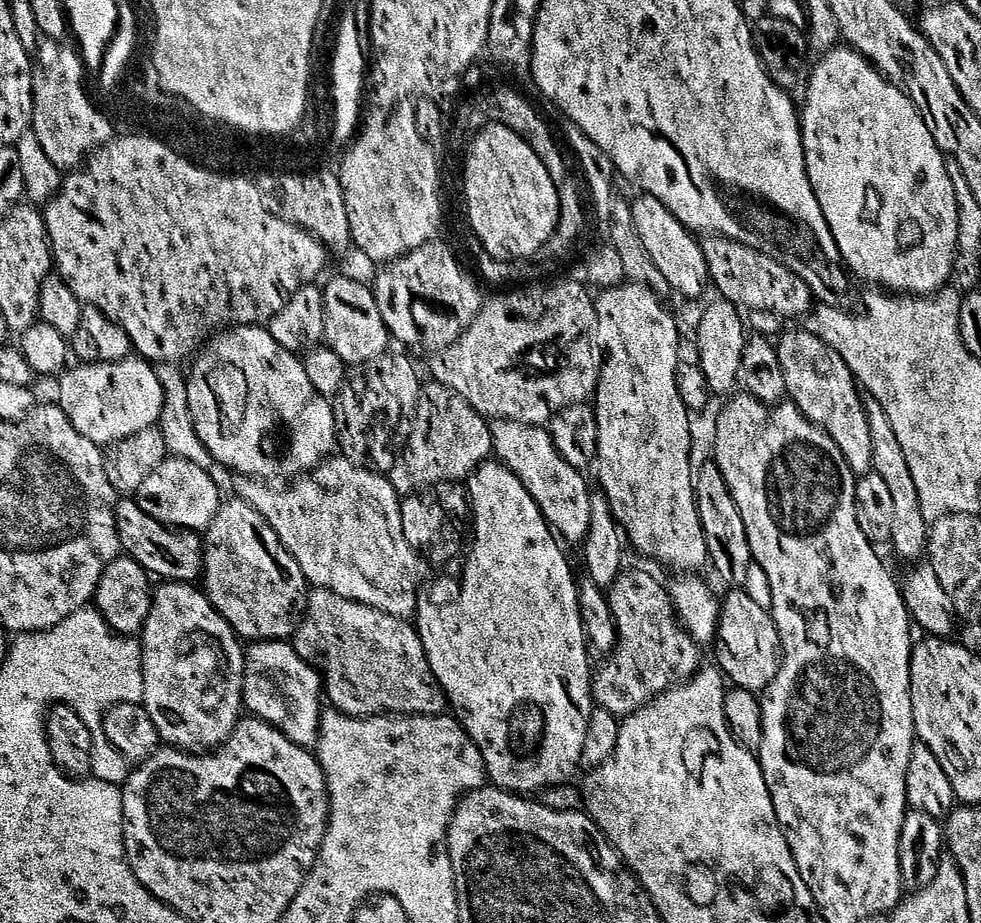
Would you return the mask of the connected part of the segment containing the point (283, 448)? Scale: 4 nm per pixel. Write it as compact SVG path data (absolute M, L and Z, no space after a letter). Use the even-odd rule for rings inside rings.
M237 326L235 328L229 328L215 336L212 337L211 340L208 341L206 347L195 357L194 363L196 365L193 366L192 372L190 371L190 375L188 376L188 393L190 394L190 414L194 419L196 419L196 430L200 433L200 437L202 438L202 442L206 446L206 450L211 454L212 457L215 458L217 465L222 469L224 468L233 468L236 471L236 474L240 476L250 476L253 478L259 478L265 482L292 482L297 478L309 473L312 469L317 468L318 465L323 464L325 460L329 459L337 451L338 441L336 438L336 414L334 411L334 404L331 399L327 396L323 396L322 394L318 394L318 390L314 390L313 384L310 383L310 378L306 378L306 370L304 369L304 361L301 359L297 353L287 352L283 346L276 339L272 337L272 333L268 331L267 327L264 326Z

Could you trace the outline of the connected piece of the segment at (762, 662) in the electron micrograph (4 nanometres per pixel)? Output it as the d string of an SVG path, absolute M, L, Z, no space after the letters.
M732 590L728 597L723 597L720 606L720 625L716 628L716 640L720 644L721 660L718 667L735 687L750 690L757 694L767 693L768 687L778 678L780 666L784 662L784 644L780 640L780 631L771 611L764 608L751 596L748 590Z

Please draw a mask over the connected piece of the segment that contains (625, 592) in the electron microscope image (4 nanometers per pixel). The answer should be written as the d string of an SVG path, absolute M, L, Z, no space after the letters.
M625 570L607 589L606 595L620 637L612 655L601 663L604 664L601 668L599 665L595 673L592 694L599 707L627 718L701 671L702 644L681 624L671 591L658 577L648 572Z

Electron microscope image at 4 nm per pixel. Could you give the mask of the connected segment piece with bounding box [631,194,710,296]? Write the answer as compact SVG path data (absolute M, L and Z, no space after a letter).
M640 194L637 197L637 200L631 201L637 236L642 240L646 253L654 260L658 270L666 277L666 282L670 282L673 293L700 296L707 288L709 290L710 275L703 243L685 224L678 222L678 218L661 200L647 194Z

